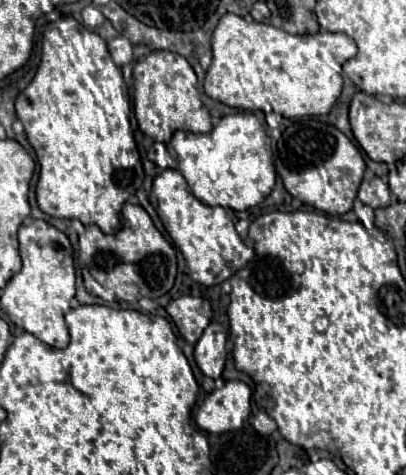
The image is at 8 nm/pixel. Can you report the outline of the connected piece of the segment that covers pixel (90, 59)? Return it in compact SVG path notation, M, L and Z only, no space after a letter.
M68 16L46 26L42 36L42 62L32 82L16 98L16 114L24 124L30 146L40 164L36 198L42 212L54 218L78 218L82 224L96 224L104 234L120 230L120 208L136 194L144 170L130 130L130 100L120 68L112 62L106 42L76 18Z

